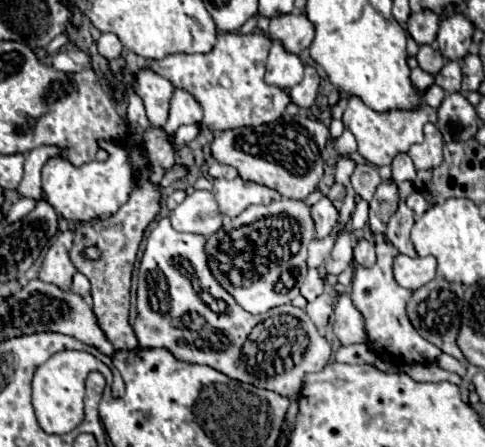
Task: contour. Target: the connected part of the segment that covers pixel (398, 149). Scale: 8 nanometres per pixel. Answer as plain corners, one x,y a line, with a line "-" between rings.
351,96
347,100
347,108
343,112
343,124
345,128
355,136
357,140
357,152
369,160
373,166
391,166
393,156
407,152
411,144
417,144
423,140
423,126
427,122
437,120
437,110
427,106
425,102
419,102
413,110
389,110
389,112
375,112
369,108
361,98

